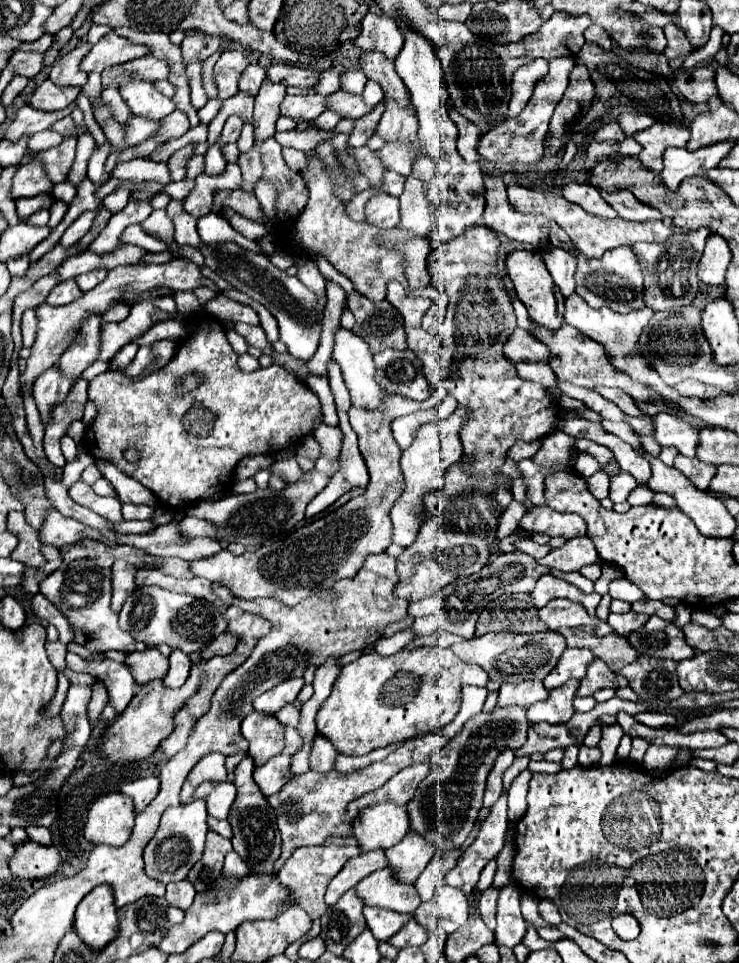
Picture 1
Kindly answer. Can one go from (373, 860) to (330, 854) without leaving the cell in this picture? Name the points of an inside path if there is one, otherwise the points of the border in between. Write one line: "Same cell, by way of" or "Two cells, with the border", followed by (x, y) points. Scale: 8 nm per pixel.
Two cells, with the border (327, 906), (326, 894), (329, 882), (340, 873), (350, 859), (361, 855), (363, 852)

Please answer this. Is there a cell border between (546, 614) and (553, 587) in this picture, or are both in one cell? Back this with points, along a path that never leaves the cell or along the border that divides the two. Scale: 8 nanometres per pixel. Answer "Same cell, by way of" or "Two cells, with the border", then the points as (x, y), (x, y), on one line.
Two cells, with the border (539, 610), (542, 607), (545, 607), (550, 601), (566, 598), (570, 601), (581, 603), (591, 616), (596, 616)

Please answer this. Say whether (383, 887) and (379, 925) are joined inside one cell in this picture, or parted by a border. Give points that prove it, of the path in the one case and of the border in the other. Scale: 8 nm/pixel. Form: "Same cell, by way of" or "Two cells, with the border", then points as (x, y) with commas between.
Two cells, with the border (365, 906), (377, 907), (378, 909), (387, 909), (388, 911), (410, 914), (411, 916), (413, 916)

